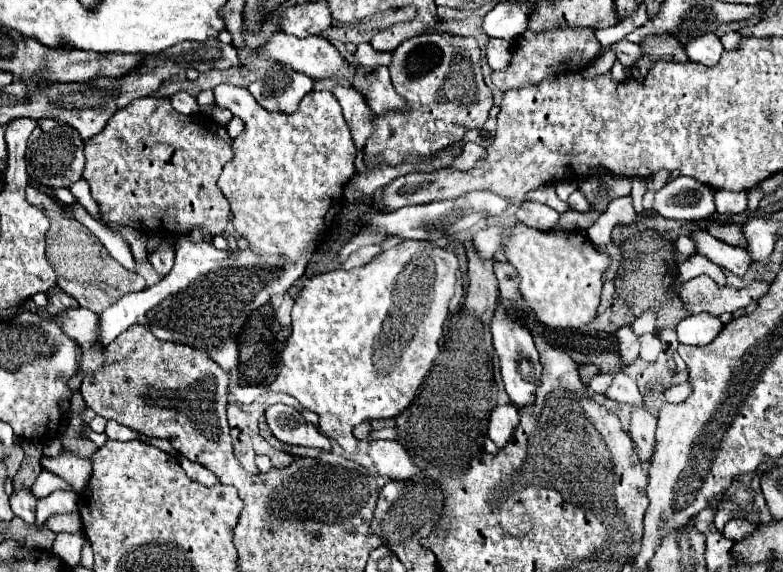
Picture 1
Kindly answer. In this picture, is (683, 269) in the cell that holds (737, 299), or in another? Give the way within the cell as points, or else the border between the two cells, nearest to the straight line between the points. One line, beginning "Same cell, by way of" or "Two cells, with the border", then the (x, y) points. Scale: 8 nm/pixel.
Two cells, with the border (682, 283), (684, 281), (693, 280), (698, 276), (705, 275), (709, 276), (709, 278), (712, 278), (719, 286), (727, 285)

